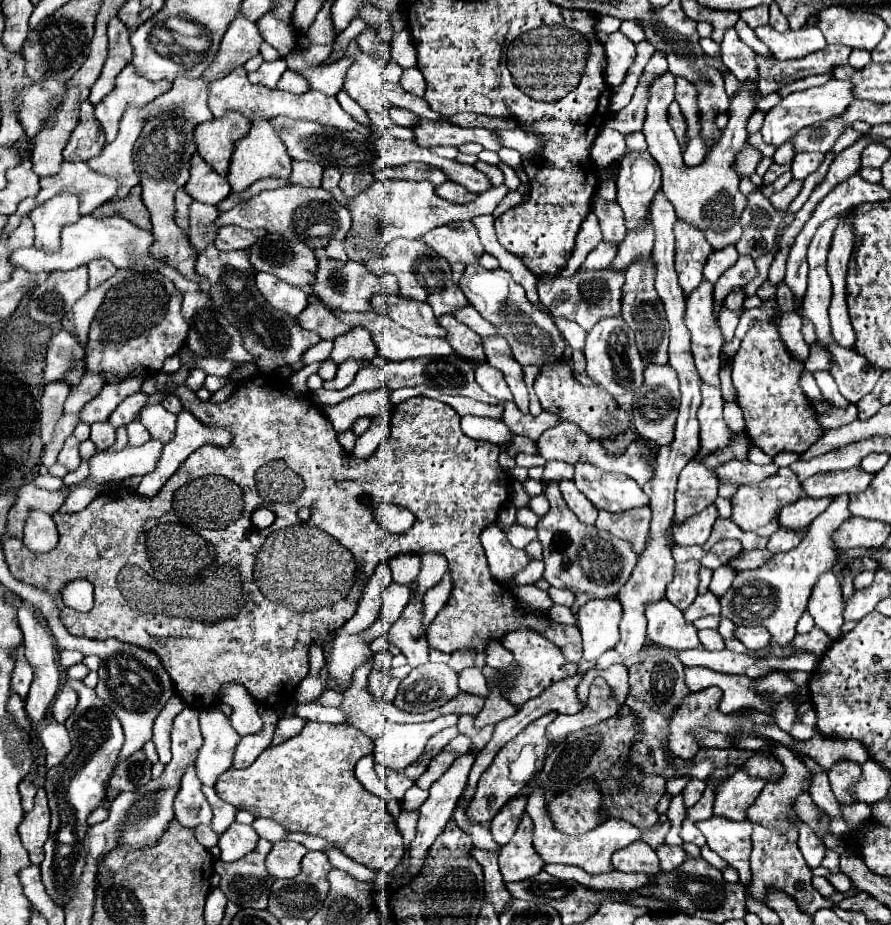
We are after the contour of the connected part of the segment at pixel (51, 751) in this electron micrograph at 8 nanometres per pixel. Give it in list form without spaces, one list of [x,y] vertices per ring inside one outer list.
[[[49,722],[39,730],[39,740],[45,746],[47,752],[47,768],[59,766],[63,762],[63,758],[69,754],[71,750],[71,740],[69,734],[65,730],[63,724],[59,722]]]

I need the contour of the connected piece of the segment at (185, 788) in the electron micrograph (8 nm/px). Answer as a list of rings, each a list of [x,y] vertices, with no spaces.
[[[189,768],[181,780],[181,790],[175,798],[175,820],[185,828],[195,828],[199,824],[211,824],[211,806],[201,794],[201,780],[195,768]]]

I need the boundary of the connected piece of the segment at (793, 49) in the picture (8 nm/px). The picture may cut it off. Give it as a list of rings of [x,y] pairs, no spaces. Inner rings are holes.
[[[771,26],[755,28],[755,34],[761,42],[769,46],[777,60],[793,60],[823,50],[827,46],[821,30],[817,28],[803,28],[803,30],[789,30],[789,32],[775,32]]]

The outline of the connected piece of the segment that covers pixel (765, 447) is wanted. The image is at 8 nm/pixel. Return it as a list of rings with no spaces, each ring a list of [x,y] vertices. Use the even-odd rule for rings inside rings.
[[[773,322],[755,324],[733,356],[733,384],[737,388],[737,404],[745,418],[745,434],[753,446],[769,456],[777,456],[779,452],[803,454],[823,434],[815,408],[799,388],[801,370],[803,362],[785,350]]]

